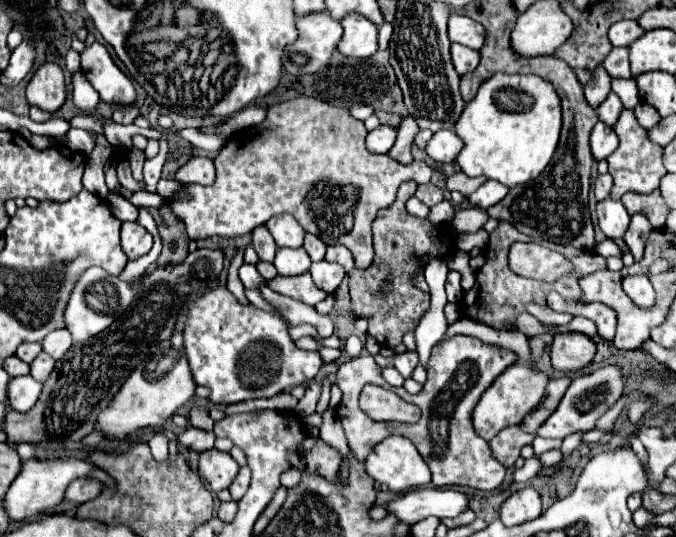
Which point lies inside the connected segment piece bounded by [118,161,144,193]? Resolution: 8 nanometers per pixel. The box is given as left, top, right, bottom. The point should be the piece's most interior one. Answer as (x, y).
(124, 175)

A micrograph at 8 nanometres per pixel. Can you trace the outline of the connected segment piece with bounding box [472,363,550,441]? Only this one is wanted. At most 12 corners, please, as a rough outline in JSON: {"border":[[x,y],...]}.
{"border":[[510,365],[472,411],[490,441],[544,397],[548,375]]}

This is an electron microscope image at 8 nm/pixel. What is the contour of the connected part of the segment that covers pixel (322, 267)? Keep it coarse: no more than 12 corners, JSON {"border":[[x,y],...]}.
{"border":[[312,263],[310,275],[320,289],[334,293],[346,271],[336,263]]}

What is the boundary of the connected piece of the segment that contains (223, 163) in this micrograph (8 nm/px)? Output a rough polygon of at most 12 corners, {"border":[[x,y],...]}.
{"border":[[296,97],[234,133],[172,203],[190,239],[290,213],[372,263],[372,221],[424,161],[366,149],[348,109]]}

